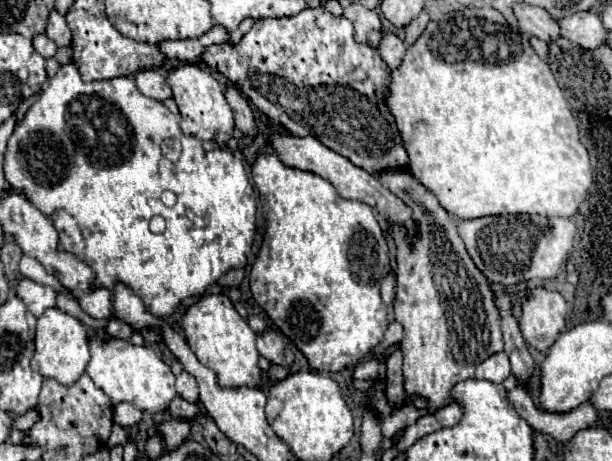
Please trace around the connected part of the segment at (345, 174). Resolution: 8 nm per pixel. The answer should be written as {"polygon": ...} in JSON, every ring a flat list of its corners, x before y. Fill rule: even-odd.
{"polygon":[[274,134,274,136,270,136,268,142,276,150,276,154,280,156,282,164,288,164,290,168,304,168,306,172,316,172,318,176,324,176,324,180,328,180,338,190,340,196,344,196,348,200,358,200,358,202,364,202,364,204,376,208,388,222,404,224,408,228,412,226,412,212,400,198,396,198,390,190,386,190,372,174,354,166,348,158,336,154,334,150,326,148,314,136,298,138,298,136,292,136,292,134]]}

